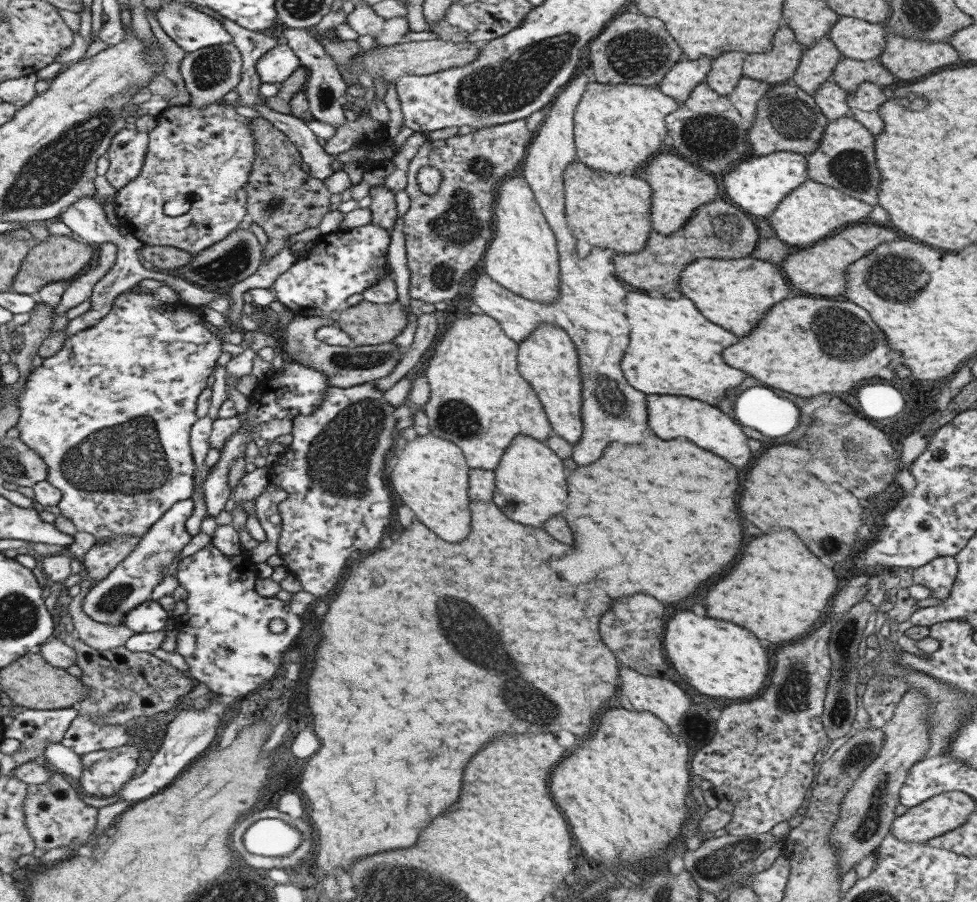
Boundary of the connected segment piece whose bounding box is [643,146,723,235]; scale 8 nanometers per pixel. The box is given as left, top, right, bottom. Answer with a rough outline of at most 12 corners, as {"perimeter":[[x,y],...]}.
{"perimeter":[[667,146],[648,160],[650,225],[677,232],[718,197],[702,168]]}

